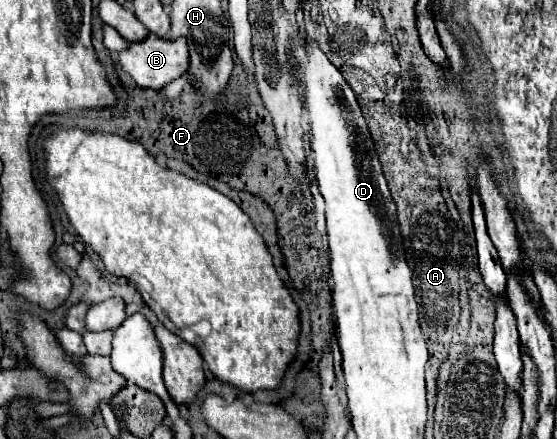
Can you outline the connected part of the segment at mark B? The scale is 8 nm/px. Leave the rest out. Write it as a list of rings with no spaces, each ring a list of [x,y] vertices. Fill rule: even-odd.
[[[149,33],[143,41],[137,43],[129,43],[127,49],[117,53],[117,63],[121,65],[121,69],[133,77],[133,81],[139,87],[147,87],[147,89],[161,89],[163,85],[175,81],[177,77],[187,73],[187,41],[183,41],[183,37],[169,41],[169,39],[161,39],[153,33]]]

